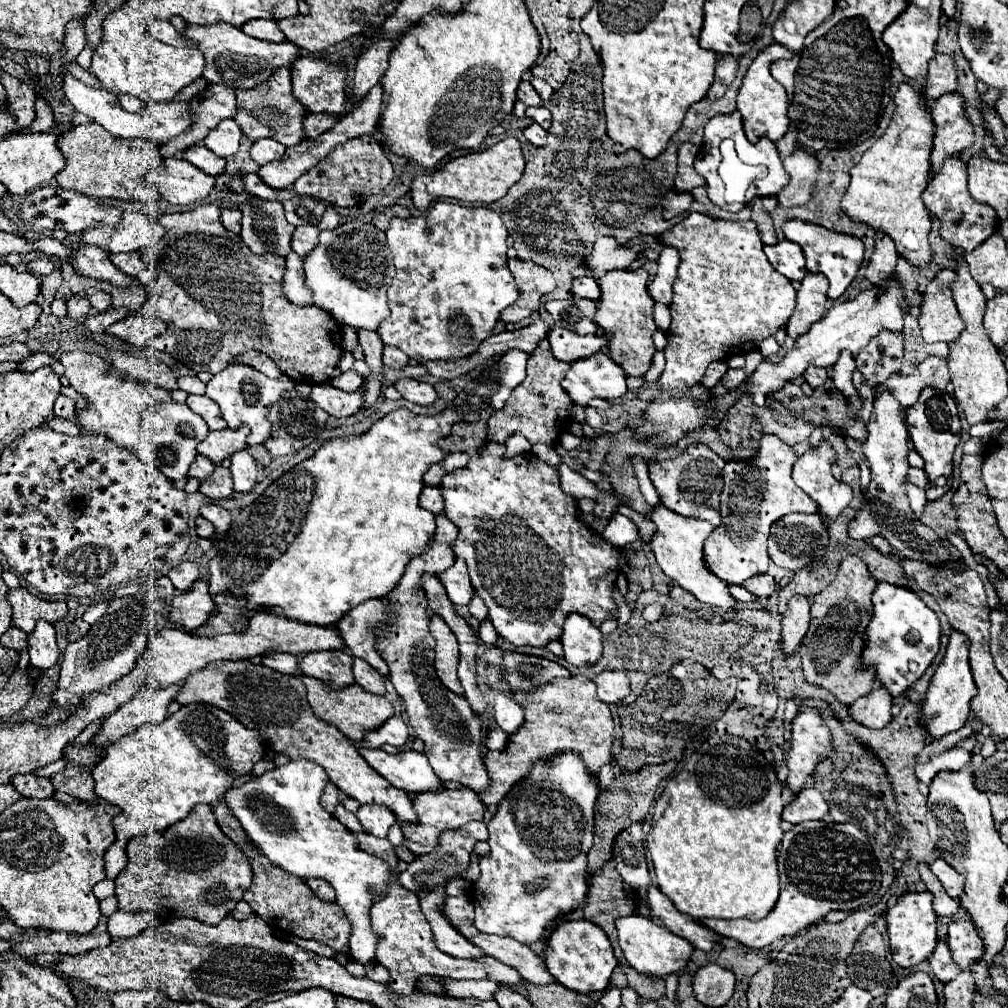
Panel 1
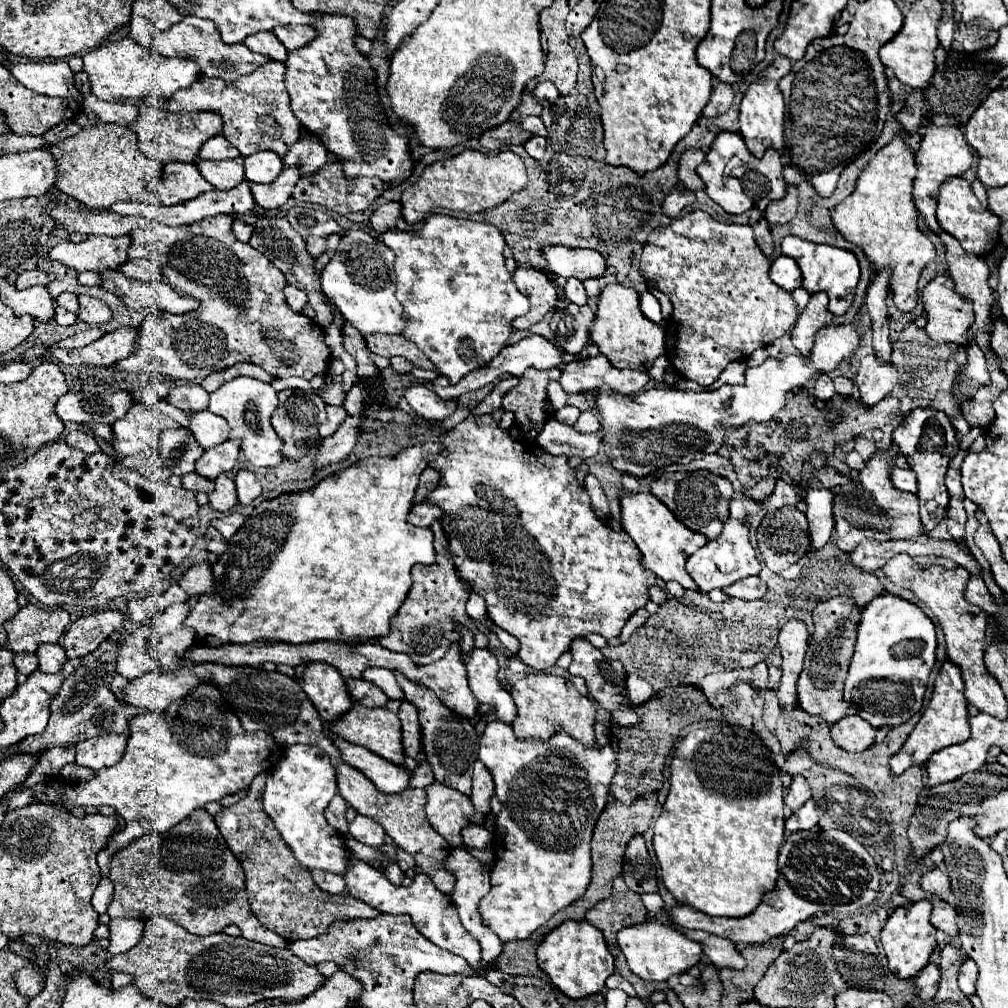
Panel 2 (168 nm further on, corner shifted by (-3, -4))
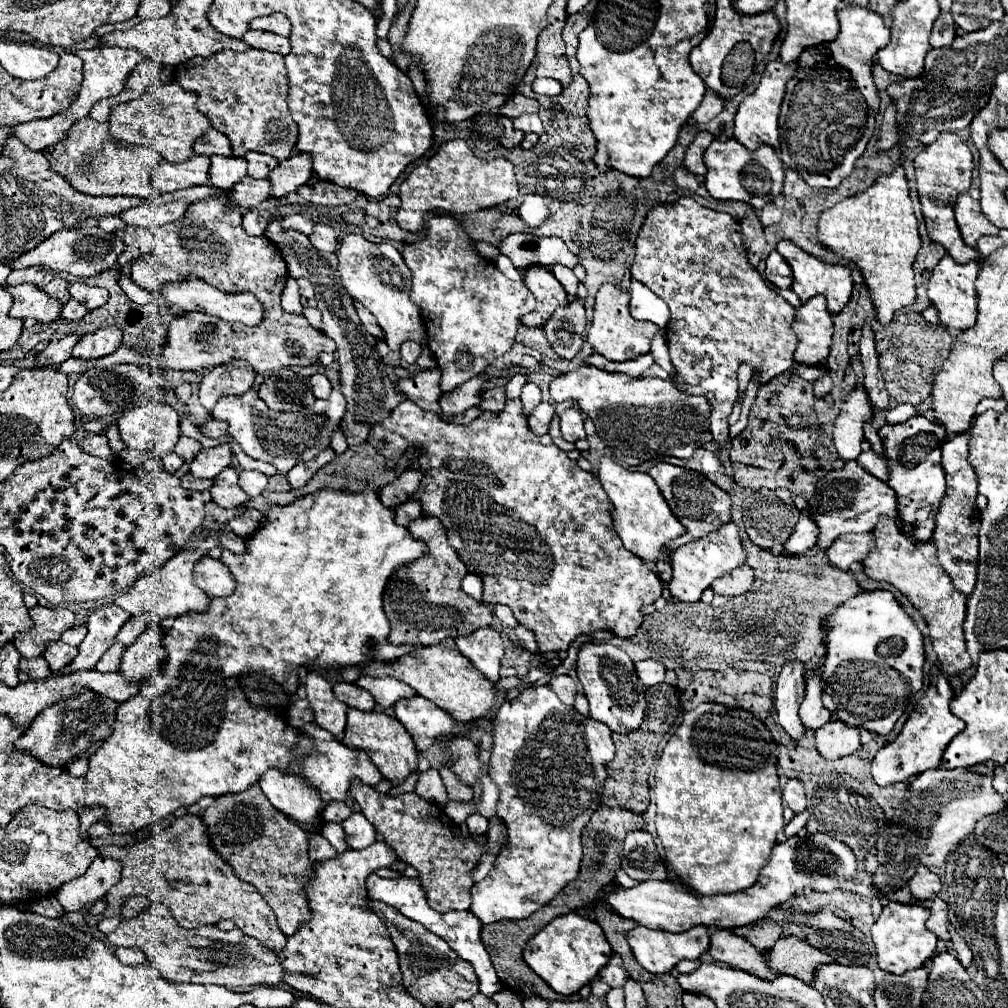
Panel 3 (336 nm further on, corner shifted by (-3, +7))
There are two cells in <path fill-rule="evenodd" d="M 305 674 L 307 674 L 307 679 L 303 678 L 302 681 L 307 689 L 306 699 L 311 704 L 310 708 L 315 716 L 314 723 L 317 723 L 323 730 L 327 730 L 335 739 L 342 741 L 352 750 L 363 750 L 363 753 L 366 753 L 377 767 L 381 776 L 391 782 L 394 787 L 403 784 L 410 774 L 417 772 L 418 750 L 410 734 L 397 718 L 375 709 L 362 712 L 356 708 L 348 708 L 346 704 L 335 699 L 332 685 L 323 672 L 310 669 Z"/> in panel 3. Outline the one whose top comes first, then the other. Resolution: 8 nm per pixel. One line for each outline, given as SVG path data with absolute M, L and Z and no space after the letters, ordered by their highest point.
M310 669L305 672L307 679L303 678L307 700L311 704L314 723L335 739L343 741L344 728L346 728L346 713L348 706L335 699L332 685L323 672Z
M348 708L342 743L352 750L363 750L363 753L366 753L377 767L381 776L391 782L394 787L403 784L410 774L418 770L418 750L413 739L397 718L385 714L385 712L375 709L362 712L356 708Z

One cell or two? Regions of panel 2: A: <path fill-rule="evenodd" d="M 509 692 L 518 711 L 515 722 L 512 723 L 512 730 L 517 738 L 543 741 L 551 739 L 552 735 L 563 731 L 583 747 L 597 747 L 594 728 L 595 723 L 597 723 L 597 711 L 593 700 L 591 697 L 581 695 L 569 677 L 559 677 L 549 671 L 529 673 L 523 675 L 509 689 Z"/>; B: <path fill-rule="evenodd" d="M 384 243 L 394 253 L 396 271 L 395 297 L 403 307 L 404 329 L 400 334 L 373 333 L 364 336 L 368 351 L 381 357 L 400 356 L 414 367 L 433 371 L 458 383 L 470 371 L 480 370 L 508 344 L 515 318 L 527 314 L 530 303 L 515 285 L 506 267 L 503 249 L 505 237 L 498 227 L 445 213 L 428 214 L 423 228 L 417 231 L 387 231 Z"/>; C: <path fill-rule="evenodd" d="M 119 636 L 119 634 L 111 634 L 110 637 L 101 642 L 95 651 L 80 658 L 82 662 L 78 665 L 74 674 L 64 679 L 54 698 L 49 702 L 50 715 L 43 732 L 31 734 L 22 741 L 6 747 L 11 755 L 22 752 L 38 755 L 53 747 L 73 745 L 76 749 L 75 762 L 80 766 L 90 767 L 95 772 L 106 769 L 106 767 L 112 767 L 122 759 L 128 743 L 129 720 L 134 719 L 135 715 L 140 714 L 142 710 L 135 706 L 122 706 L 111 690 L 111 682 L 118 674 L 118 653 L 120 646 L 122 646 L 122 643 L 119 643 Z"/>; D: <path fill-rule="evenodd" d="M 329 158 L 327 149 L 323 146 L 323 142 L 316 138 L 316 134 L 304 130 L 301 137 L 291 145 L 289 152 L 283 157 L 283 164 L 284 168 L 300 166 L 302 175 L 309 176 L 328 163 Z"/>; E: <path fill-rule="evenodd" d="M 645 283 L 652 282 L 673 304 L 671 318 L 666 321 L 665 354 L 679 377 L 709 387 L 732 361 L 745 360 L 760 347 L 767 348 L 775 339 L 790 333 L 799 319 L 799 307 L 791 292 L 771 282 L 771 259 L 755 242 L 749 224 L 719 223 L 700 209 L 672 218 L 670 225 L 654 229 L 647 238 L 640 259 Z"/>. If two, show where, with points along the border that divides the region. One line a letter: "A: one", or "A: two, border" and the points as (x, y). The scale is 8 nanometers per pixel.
A: one
B: two, border (399, 334), (410, 339), (433, 363), (440, 375)
C: two, border (126, 733), (95, 735), (85, 738), (75, 746)
D: one
E: one

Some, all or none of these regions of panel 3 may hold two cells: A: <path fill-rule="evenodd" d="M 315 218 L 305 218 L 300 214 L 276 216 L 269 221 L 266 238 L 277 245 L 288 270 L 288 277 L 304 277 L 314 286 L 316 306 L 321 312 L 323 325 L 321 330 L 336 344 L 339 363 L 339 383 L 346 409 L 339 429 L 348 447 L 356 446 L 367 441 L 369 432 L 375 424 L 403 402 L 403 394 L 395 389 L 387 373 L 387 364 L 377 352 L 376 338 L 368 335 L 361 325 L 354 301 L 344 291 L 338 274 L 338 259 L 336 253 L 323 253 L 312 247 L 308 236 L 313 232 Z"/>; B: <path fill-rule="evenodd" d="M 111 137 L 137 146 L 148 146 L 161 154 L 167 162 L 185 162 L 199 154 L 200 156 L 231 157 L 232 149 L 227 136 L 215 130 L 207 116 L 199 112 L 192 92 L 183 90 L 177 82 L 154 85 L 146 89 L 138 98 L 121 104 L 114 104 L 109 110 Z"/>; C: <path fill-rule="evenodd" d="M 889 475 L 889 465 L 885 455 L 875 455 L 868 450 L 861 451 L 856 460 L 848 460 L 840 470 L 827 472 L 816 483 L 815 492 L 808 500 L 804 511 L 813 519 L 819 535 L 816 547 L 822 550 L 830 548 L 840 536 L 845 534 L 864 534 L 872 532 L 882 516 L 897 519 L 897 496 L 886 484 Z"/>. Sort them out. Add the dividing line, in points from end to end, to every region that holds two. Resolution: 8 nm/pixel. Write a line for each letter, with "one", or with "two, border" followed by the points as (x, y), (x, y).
A: two, border (282, 216), (280, 224), (285, 229), (295, 229), (307, 237)
B: two, border (211, 126), (192, 144), (192, 151), (194, 153)
C: two, border (856, 460), (866, 471), (885, 482)

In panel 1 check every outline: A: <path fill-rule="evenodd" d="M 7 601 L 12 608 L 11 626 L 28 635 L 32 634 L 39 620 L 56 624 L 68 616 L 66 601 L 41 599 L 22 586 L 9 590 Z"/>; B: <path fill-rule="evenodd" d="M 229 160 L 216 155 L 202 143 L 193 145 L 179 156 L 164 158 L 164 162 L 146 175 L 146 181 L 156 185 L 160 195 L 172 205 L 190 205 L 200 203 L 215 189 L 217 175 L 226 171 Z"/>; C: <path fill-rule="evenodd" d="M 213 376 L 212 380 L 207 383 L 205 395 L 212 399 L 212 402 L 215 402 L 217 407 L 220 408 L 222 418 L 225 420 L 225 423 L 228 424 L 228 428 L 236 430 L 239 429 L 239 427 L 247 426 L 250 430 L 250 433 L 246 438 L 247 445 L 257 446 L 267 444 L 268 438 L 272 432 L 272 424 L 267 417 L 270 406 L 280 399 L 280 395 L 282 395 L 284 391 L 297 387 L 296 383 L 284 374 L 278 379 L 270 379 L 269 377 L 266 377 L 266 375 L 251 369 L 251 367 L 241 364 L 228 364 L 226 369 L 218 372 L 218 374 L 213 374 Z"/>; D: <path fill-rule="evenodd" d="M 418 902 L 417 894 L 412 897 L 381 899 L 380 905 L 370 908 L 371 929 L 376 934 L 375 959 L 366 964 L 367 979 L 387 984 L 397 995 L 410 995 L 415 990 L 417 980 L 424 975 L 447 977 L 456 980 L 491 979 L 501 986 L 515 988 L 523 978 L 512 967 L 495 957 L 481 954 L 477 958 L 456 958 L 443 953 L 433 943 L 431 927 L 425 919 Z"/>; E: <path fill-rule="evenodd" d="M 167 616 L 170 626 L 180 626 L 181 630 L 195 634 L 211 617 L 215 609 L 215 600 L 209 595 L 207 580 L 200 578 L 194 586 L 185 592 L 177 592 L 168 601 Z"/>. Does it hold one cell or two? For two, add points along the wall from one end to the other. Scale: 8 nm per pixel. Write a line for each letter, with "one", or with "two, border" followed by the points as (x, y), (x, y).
A: one
B: two, border (179, 155), (205, 173), (215, 177)
C: one
D: two, border (373, 962), (378, 962), (385, 968), (388, 974), (387, 983)
E: one

